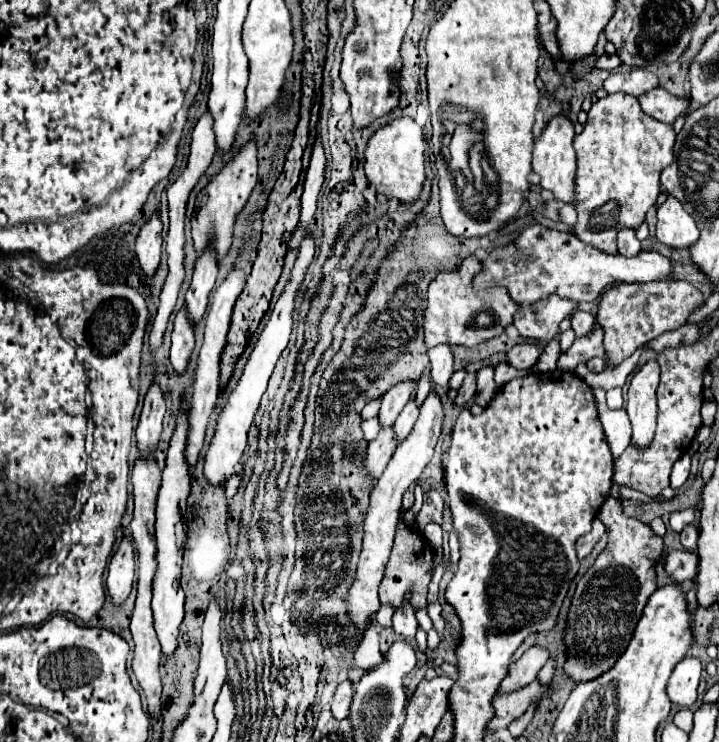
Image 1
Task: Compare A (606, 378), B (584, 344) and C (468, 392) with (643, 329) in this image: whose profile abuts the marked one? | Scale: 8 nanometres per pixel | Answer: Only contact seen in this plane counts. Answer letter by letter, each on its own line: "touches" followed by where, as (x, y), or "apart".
A: touches (624, 358)
B: touches (602, 339)
C: apart

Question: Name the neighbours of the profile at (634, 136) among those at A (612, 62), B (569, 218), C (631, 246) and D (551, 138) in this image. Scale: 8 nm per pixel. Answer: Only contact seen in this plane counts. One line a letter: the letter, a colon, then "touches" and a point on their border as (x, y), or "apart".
A: apart
B: touches (577, 215)
C: touches (619, 231)
D: touches (576, 169)

